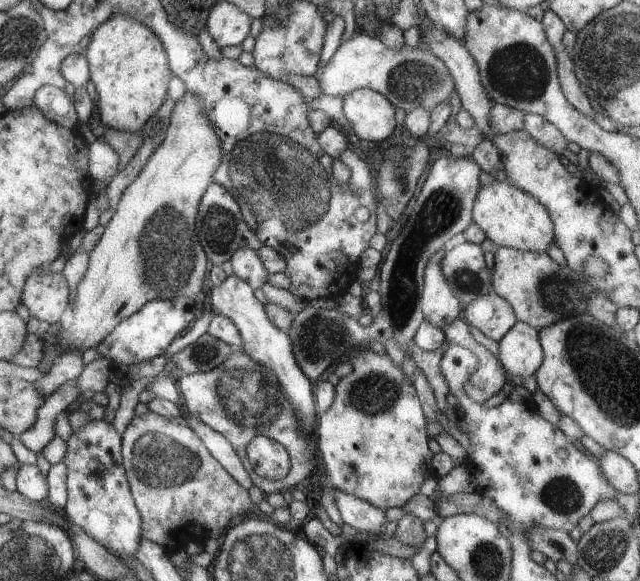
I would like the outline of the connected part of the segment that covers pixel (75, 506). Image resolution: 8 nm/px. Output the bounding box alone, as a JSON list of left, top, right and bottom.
[62,419,143,559]

